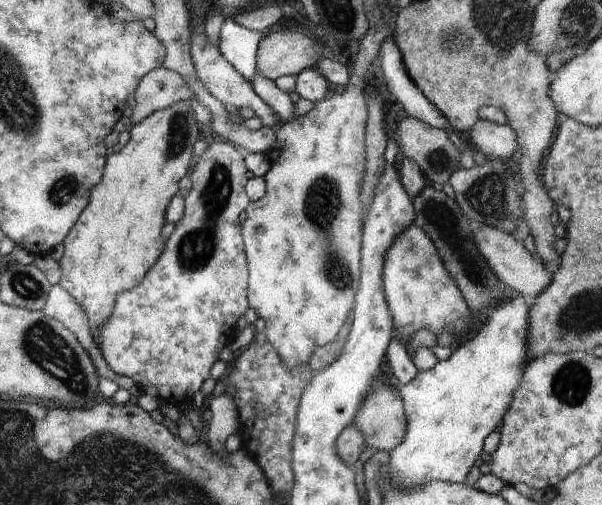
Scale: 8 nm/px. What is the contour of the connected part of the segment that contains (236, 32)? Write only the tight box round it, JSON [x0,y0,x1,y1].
[217,16,266,81]

